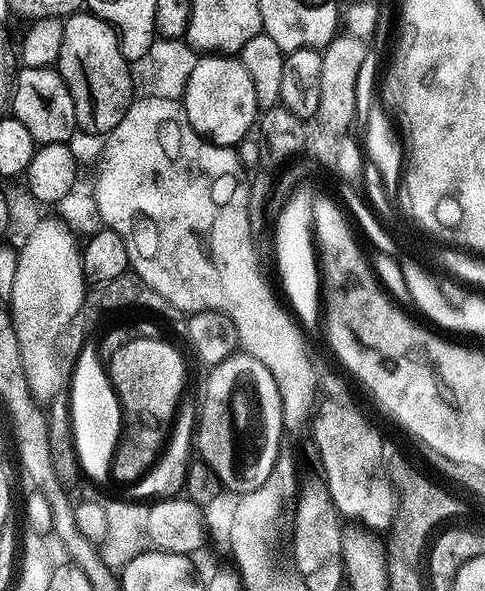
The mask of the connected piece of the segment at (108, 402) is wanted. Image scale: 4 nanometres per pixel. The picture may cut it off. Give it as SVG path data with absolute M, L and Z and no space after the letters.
M85 343L73 361L72 379L68 386L69 408L72 412L72 432L75 434L76 460L81 473L96 482L108 482L113 454L120 439L120 404L104 362L95 343Z

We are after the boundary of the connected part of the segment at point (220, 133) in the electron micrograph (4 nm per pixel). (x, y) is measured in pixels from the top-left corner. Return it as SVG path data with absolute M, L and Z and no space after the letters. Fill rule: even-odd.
M232 54L201 55L193 68L188 69L182 103L192 129L212 144L225 146L236 146L251 128L253 131L260 108L246 66Z

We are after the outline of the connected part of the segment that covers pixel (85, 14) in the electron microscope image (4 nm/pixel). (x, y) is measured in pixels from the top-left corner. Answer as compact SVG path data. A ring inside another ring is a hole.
M87 10L73 12L67 17L62 30L62 50L58 50L54 67L66 82L70 98L74 98L77 129L107 134L122 122L134 99L134 72L122 54L116 31L106 21Z

